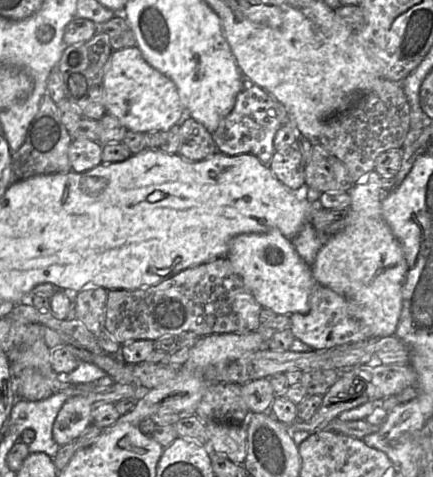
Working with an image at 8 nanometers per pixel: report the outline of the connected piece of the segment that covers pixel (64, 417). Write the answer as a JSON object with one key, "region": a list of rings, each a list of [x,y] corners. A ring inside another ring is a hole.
{"region":[[[73,396],[65,401],[53,423],[52,436],[61,447],[76,440],[91,424],[92,403]]]}

